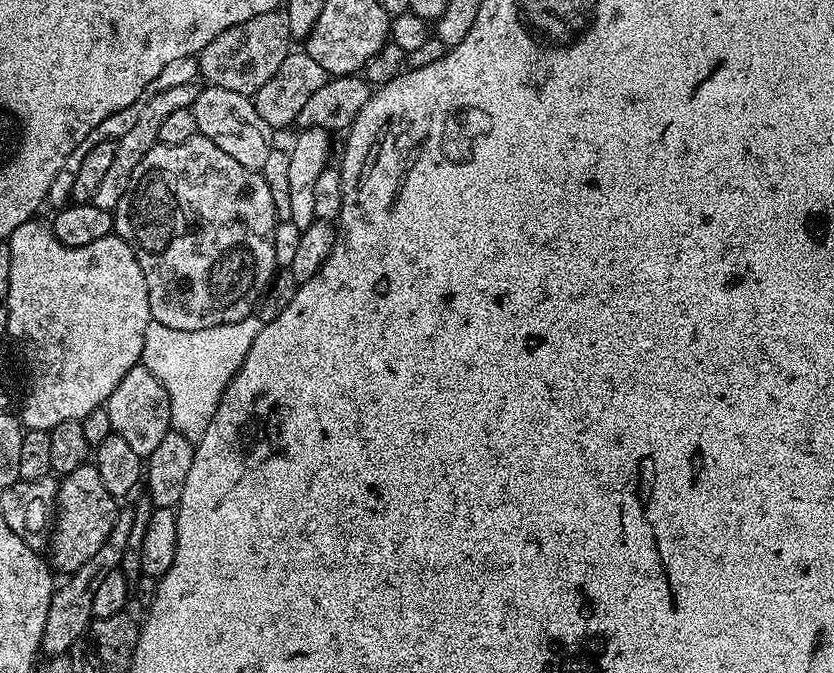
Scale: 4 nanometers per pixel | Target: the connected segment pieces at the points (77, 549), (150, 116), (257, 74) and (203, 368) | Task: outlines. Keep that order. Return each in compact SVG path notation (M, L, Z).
M89 462L78 466L78 470L66 474L59 481L56 502L56 518L50 528L46 552L50 557L51 567L57 573L71 574L90 562L94 554L98 554L110 530L114 530L118 500L110 494L110 490L106 490L106 486L102 486L102 474L98 474L95 463Z
M195 83L179 84L173 88L163 88L157 91L157 96L149 95L143 101L144 109L142 114L138 114L138 122L134 122L134 126L130 126L130 130L126 130L126 134L122 134L116 140L114 163L110 170L106 170L102 182L98 182L98 190L92 195L91 203L98 205L102 210L112 212L118 206L118 202L122 202L122 194L126 194L126 186L130 186L134 170L138 170L144 155L158 143L158 126L162 126L162 121L169 114L174 114L174 110L191 108L192 103L196 101L197 91Z
M275 8L266 14L254 14L254 18L246 18L246 22L222 30L214 42L198 53L198 72L208 79L205 81L211 87L234 90L234 94L252 98L266 86L266 82L270 82L270 78L274 78L274 70L282 66L293 44L287 11Z
M256 314L238 322L189 332L170 330L170 326L155 322L148 325L142 342L140 364L150 370L158 382L162 382L170 398L171 431L193 442L206 434L206 426L210 426L210 418L214 418L222 394L246 362L246 356L250 354L261 327L262 321Z

